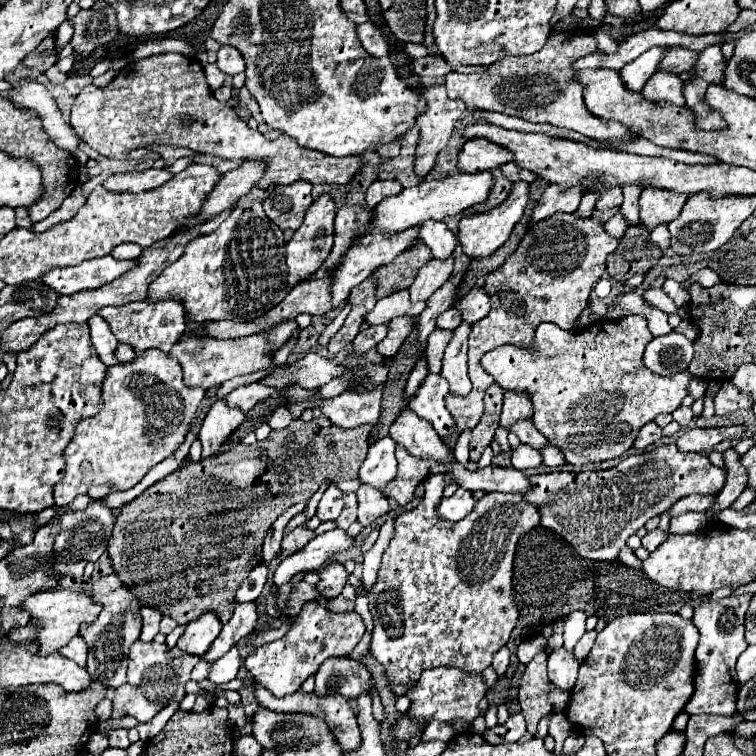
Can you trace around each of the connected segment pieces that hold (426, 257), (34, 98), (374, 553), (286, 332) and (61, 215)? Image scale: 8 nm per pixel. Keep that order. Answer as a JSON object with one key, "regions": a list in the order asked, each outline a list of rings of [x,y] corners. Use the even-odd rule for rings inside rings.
{"regions":[[[[418,241],[410,251],[404,251],[402,255],[398,255],[398,259],[394,259],[394,263],[390,265],[382,265],[374,277],[378,279],[378,299],[388,297],[396,291],[408,289],[418,271],[432,259],[432,251],[430,247],[426,247],[426,243]]],[[[22,79],[13,89],[12,103],[36,111],[44,123],[46,133],[54,139],[54,143],[60,149],[68,153],[74,153],[78,149],[78,137],[74,137],[72,127],[64,123],[62,113],[56,107],[56,101],[44,85],[36,83],[34,79]]],[[[394,519],[386,521],[382,527],[380,527],[380,537],[378,541],[374,543],[374,547],[370,551],[364,553],[364,563],[362,563],[362,569],[364,569],[364,577],[362,577],[362,585],[364,585],[364,591],[370,593],[376,579],[378,579],[378,569],[380,569],[380,559],[382,559],[382,553],[386,549],[386,543],[390,539],[390,535],[394,533],[392,527],[394,525]]],[[[290,321],[290,323],[284,323],[282,327],[272,327],[270,331],[264,331],[264,333],[270,335],[270,343],[272,343],[274,351],[276,351],[276,349],[280,349],[280,347],[292,337],[292,333],[294,333],[296,329],[298,329],[296,321]]],[[[78,189],[78,193],[80,193],[80,195],[70,195],[58,211],[54,211],[46,219],[34,223],[31,230],[37,233],[44,232],[52,227],[54,223],[64,223],[64,221],[68,221],[68,219],[84,205],[84,189]]]]}

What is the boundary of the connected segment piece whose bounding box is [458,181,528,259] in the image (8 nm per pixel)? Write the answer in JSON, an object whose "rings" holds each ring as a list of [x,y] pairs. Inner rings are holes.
{"rings":[[[518,181],[518,183],[514,183],[514,191],[510,193],[510,199],[506,199],[506,203],[502,203],[502,207],[494,207],[494,211],[488,211],[488,213],[464,217],[458,225],[458,241],[464,249],[464,253],[472,259],[480,259],[480,257],[492,255],[498,247],[502,247],[508,241],[512,227],[520,221],[526,203],[528,203],[528,183]]]}

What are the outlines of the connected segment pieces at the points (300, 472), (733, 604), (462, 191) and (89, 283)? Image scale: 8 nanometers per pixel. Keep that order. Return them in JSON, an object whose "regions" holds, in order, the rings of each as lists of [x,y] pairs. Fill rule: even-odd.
{"regions":[[[[320,415],[312,421],[302,421],[302,419],[296,419],[292,421],[286,429],[280,429],[280,431],[272,431],[268,439],[264,441],[256,441],[254,445],[244,445],[244,443],[238,443],[234,445],[230,451],[222,453],[222,455],[216,455],[214,459],[206,459],[206,461],[198,461],[198,463],[188,463],[188,465],[182,465],[178,471],[174,471],[172,475],[164,477],[162,481],[154,483],[152,487],[148,487],[140,497],[136,497],[134,501],[126,503],[120,513],[118,513],[118,519],[116,519],[116,525],[114,525],[114,535],[110,537],[110,543],[108,543],[108,557],[112,561],[112,567],[114,567],[114,573],[120,577],[120,583],[128,589],[132,589],[132,593],[136,595],[136,599],[144,605],[144,607],[152,607],[156,611],[160,611],[162,615],[168,615],[172,619],[176,619],[180,625],[188,625],[190,621],[196,621],[200,615],[204,613],[214,613],[218,617],[220,623],[228,623],[232,613],[234,613],[234,593],[236,589],[240,587],[240,583],[248,577],[248,573],[258,565],[258,559],[260,559],[260,551],[262,551],[262,543],[264,543],[264,537],[268,533],[268,529],[272,527],[272,523],[292,505],[296,505],[298,501],[306,501],[310,499],[318,489],[320,489],[320,483],[324,481],[338,481],[338,479],[354,479],[358,477],[358,469],[360,465],[364,463],[364,457],[366,457],[366,451],[368,451],[368,435],[370,435],[372,427],[354,427],[354,429],[344,429],[336,427],[330,423],[328,417]]],[[[752,595],[724,597],[716,603],[704,601],[694,609],[694,625],[700,631],[700,643],[696,647],[696,671],[694,671],[694,693],[684,705],[688,715],[696,713],[716,713],[734,717],[736,697],[738,697],[738,679],[736,679],[736,659],[748,647],[744,639],[744,613],[748,609]]],[[[490,171],[482,173],[454,173],[446,175],[440,179],[428,179],[420,181],[416,187],[404,189],[400,195],[384,199],[374,211],[372,211],[372,221],[370,221],[370,231],[372,229],[382,229],[382,231],[402,231],[408,227],[414,227],[418,223],[424,223],[428,219],[432,221],[442,221],[444,217],[454,217],[462,213],[464,209],[470,209],[478,203],[484,203],[494,187],[494,175]]],[[[114,257],[92,259],[74,267],[56,267],[42,275],[42,281],[48,287],[54,287],[60,295],[72,295],[86,289],[98,289],[134,267],[136,261],[116,261]]]]}

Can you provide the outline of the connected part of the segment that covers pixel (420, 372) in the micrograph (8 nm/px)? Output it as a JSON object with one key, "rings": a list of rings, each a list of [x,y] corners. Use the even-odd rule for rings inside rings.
{"rings":[[[424,357],[418,361],[418,365],[414,367],[414,371],[410,373],[410,377],[408,377],[408,385],[406,385],[406,399],[410,399],[410,395],[414,395],[414,391],[420,387],[420,383],[422,383],[422,379],[426,377],[426,373],[428,373],[428,369],[426,369],[426,361],[424,361]]]}

